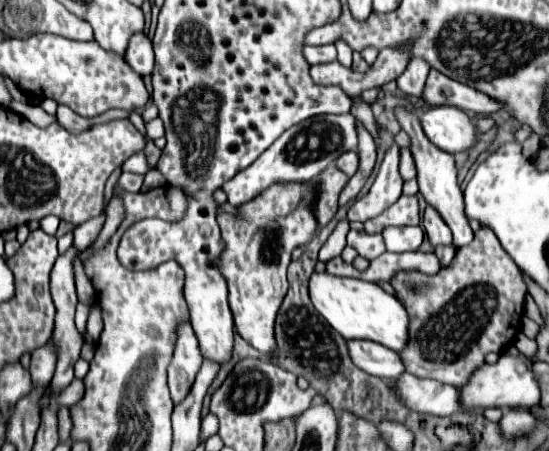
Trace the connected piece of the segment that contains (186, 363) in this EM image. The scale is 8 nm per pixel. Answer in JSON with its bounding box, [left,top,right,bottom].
[168,325,202,405]

